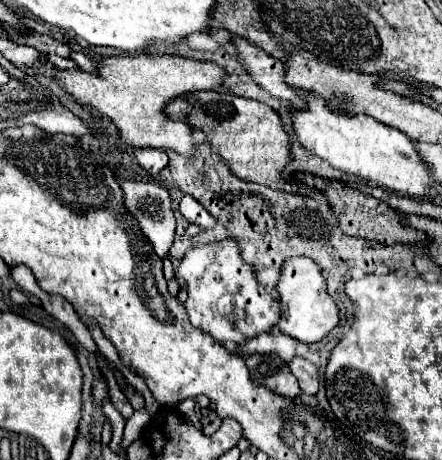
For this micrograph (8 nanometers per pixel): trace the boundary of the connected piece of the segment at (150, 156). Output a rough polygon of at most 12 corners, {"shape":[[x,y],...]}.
{"shape":[[134,149],[138,165],[152,175],[168,165],[162,149]]}

